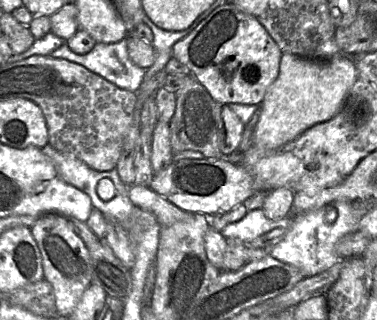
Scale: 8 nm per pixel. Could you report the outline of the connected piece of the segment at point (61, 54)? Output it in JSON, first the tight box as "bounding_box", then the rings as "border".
{"bounding_box":[50,38,146,92],"border":[[[127,38],[110,44],[96,43],[87,54],[74,53],[63,43],[50,56],[82,65],[117,87],[131,92],[139,89],[146,73],[145,69],[136,66],[130,60]]]}

